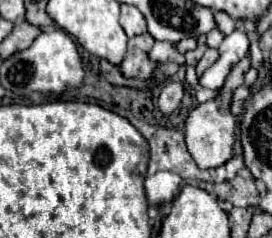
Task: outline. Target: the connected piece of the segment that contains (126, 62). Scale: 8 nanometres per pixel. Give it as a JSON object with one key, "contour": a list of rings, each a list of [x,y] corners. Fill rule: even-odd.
{"contour":[[[149,33],[131,37],[127,55],[121,63],[121,73],[131,79],[153,79],[159,63],[149,59],[151,47],[153,47],[153,37]]]}

